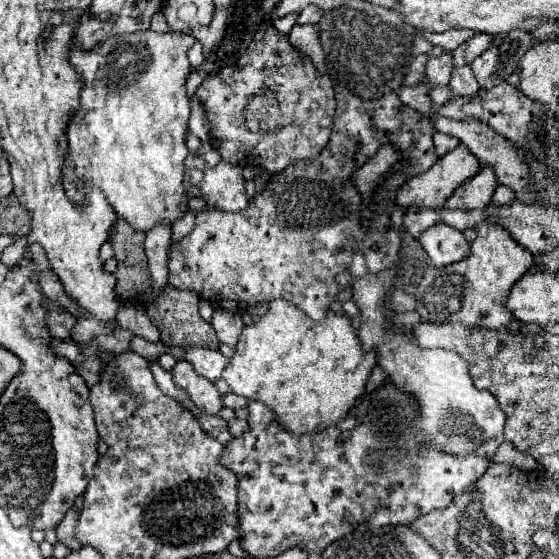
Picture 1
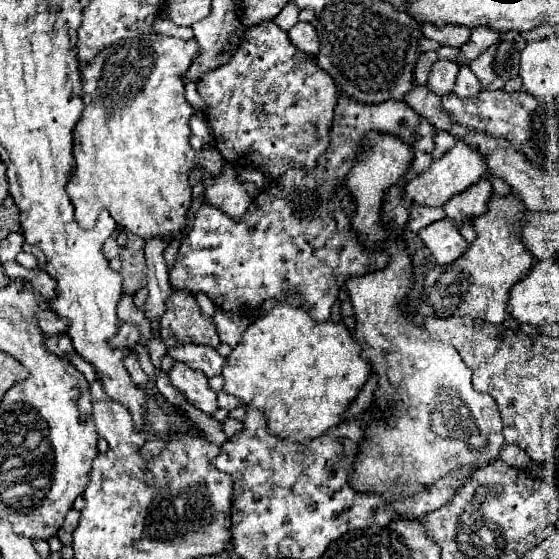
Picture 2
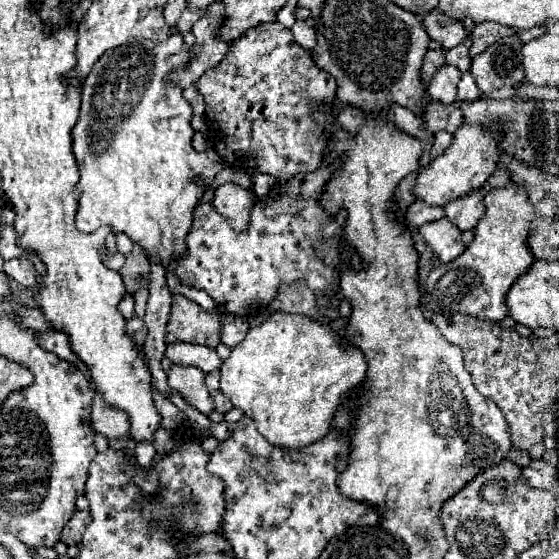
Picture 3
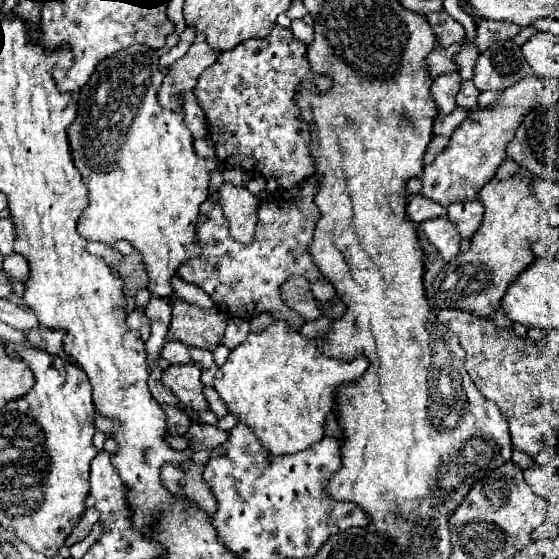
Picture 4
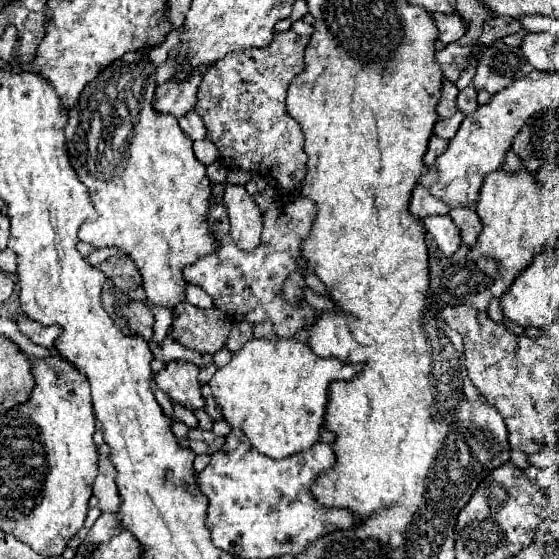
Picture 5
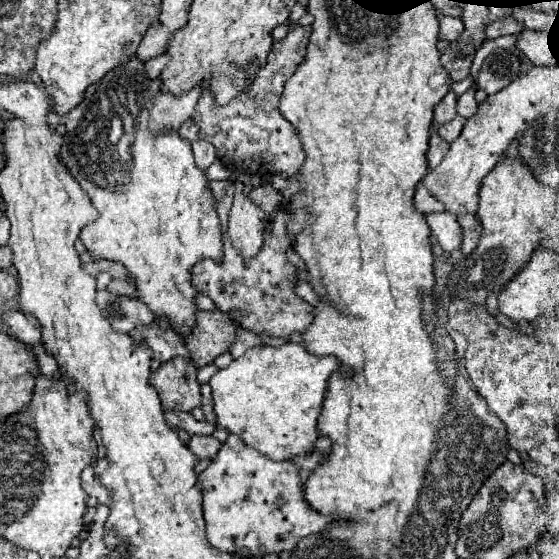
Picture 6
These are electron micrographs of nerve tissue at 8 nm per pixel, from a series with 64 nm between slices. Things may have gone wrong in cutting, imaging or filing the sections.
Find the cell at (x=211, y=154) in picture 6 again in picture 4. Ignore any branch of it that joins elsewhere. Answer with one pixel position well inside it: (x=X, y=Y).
(x=205, y=148)

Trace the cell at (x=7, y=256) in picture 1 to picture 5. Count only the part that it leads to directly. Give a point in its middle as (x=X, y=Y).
(x=0, y=226)

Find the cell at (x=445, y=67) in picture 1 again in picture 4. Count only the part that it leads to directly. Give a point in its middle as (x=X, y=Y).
(x=445, y=88)

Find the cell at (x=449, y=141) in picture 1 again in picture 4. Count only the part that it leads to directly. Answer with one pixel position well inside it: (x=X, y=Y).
(x=438, y=144)

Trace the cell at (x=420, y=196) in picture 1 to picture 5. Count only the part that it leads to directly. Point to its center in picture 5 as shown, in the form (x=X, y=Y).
(x=480, y=146)

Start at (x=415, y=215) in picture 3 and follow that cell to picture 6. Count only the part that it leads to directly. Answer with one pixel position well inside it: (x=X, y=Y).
(x=425, y=201)

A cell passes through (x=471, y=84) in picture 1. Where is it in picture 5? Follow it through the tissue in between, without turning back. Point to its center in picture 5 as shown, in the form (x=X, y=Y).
(x=467, y=103)

